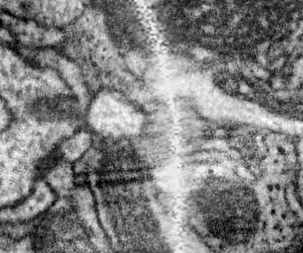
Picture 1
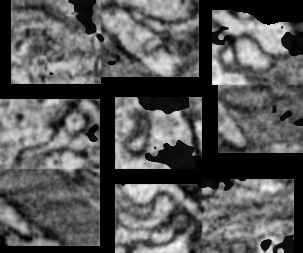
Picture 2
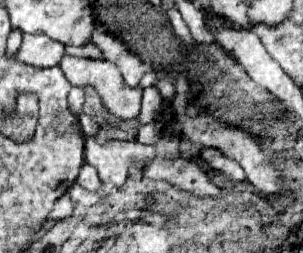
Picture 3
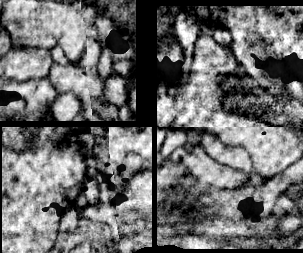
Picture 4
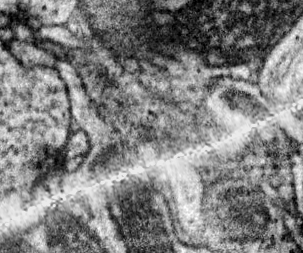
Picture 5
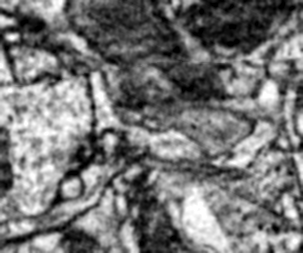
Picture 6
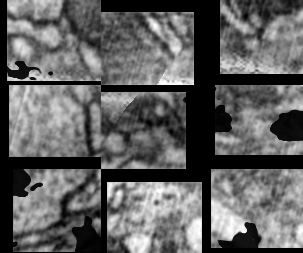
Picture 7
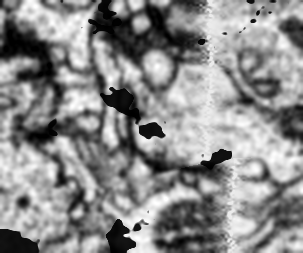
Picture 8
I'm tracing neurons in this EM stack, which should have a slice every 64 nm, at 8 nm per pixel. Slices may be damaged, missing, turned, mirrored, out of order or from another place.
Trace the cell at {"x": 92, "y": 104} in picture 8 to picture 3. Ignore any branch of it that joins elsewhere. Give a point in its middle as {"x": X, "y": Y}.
{"x": 76, "y": 99}

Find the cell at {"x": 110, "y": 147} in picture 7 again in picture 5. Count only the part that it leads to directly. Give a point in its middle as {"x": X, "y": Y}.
{"x": 78, "y": 145}

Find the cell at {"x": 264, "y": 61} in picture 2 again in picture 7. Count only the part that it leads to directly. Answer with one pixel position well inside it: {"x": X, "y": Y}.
{"x": 21, "y": 45}

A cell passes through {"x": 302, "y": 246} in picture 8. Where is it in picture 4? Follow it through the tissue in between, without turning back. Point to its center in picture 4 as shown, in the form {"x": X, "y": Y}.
{"x": 290, "y": 224}

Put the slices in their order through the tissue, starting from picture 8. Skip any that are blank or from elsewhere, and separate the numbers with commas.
8, 4, 3, 2, 7, 6, 5, 1

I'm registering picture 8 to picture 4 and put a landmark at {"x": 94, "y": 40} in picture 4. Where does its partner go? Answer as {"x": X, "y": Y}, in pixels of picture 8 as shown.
{"x": 99, "y": 72}

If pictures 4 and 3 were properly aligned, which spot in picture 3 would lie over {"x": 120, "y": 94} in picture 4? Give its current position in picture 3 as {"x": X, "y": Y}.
{"x": 139, "y": 115}

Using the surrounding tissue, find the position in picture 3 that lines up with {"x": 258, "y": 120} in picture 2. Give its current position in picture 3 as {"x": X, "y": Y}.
{"x": 243, "y": 137}

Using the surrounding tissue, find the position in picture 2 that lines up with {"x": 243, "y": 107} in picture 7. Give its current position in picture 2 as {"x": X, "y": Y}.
{"x": 229, "y": 116}

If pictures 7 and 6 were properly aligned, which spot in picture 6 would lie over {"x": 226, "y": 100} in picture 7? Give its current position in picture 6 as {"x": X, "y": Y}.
{"x": 211, "y": 124}

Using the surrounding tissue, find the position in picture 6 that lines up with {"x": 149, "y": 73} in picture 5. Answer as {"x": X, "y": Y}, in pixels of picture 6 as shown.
{"x": 171, "y": 68}

